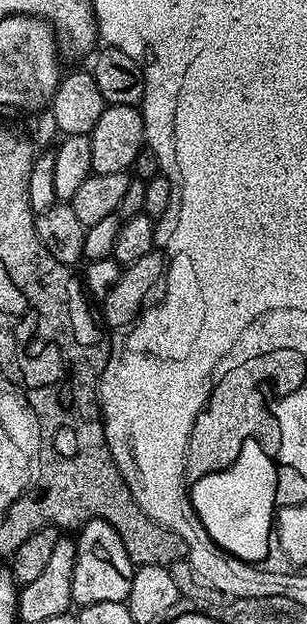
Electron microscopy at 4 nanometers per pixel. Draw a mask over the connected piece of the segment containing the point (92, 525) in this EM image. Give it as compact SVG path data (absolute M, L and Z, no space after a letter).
M86 521L76 534L75 540L77 558L75 575L71 583L74 606L128 602L135 566L127 555L127 547L123 547L123 539L119 539L115 527L111 527L111 523L106 521Z

